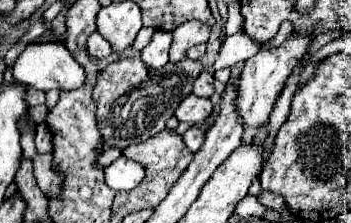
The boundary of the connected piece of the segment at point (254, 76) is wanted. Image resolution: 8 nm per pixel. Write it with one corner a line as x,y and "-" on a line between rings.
293,33
281,47
261,49
255,57
245,61
245,67
243,67
243,73
239,79
237,99
235,99
235,109
237,109
245,129
261,127
267,123
267,119
273,111
273,105
275,105
275,101
283,89
285,79
291,75
291,71
299,63
299,59
307,53
309,43
311,43
311,37
299,37
297,33

